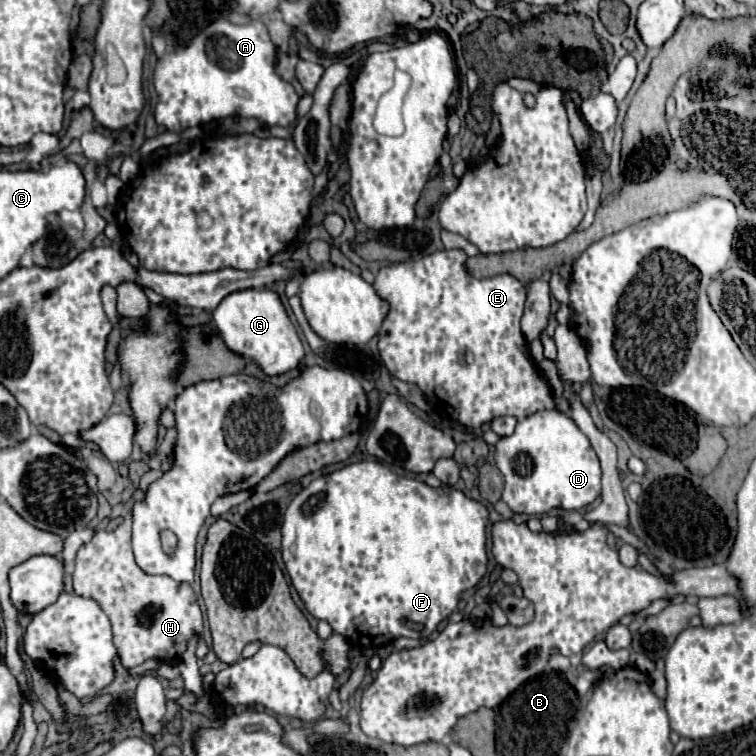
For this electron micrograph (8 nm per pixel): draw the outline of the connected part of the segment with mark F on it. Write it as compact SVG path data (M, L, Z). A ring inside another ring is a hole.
M364 460L364 462L348 464L348 466L332 472L332 474L328 474L328 476L320 476L320 478L312 480L310 486L306 486L290 502L290 506L284 514L284 524L282 524L282 556L284 556L286 570L292 578L294 588L298 590L300 598L306 604L306 610L314 618L326 620L332 626L332 630L338 632L338 634L344 634L348 641L354 644L352 646L378 648L382 644L388 644L388 642L396 640L398 636L427 639L436 630L436 626L458 608L460 592L464 592L466 588L476 586L480 582L480 578L486 574L486 524L488 524L486 508L480 502L476 502L472 498L466 498L460 490L456 490L452 486L430 488L428 484L424 484L420 480L390 472L380 462Z

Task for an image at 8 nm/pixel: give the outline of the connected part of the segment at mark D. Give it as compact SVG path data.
M540 410L520 420L512 436L498 440L494 462L504 476L502 500L514 512L536 516L552 508L580 510L600 496L598 456L574 420L558 410Z

